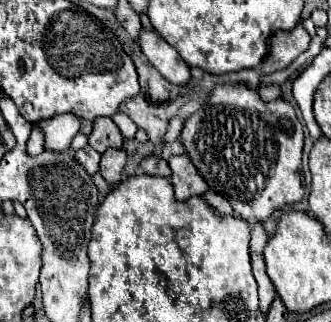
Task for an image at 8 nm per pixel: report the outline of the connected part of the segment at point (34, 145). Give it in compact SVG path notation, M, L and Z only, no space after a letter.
M31 129L29 141L27 141L27 153L29 153L31 157L43 153L43 135L39 135L37 129Z

